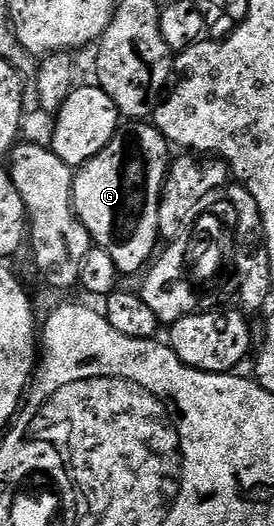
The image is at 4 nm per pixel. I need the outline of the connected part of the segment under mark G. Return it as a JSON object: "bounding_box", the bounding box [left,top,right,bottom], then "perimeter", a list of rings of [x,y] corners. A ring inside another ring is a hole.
{"bounding_box":[73,121,171,276],"perimeter":[[[139,121],[131,125],[128,131],[120,130],[100,155],[78,168],[73,179],[75,214],[83,222],[93,243],[95,239],[94,246],[107,251],[124,276],[144,270],[152,260],[151,250],[160,240],[160,211],[157,206],[157,196],[150,189],[153,159],[171,159],[170,146],[158,127],[147,121]]]}

